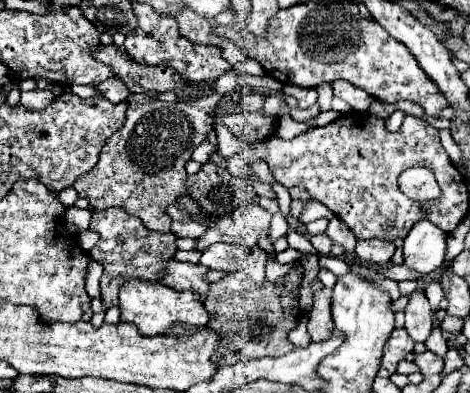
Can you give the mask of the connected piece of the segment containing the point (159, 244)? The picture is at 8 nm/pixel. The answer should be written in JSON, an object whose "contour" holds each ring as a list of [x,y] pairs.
{"contour":[[[110,208],[110,210],[94,210],[90,228],[100,232],[100,240],[96,246],[90,250],[90,256],[98,260],[104,266],[104,274],[100,278],[100,288],[102,288],[102,304],[106,308],[118,304],[118,288],[138,276],[142,280],[158,280],[160,276],[166,276],[166,264],[174,258],[178,252],[176,240],[172,232],[162,234],[148,230],[138,216],[130,216],[122,208]]]}

